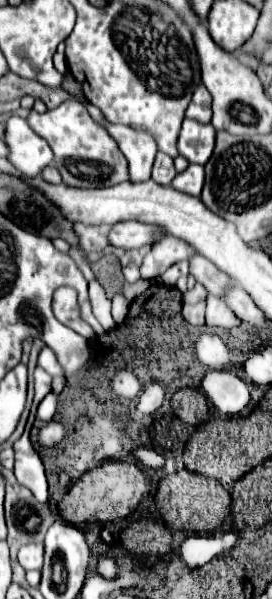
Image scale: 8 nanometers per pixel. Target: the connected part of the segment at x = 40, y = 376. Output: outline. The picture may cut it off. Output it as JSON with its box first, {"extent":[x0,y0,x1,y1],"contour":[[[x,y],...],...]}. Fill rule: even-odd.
{"extent":[35,368,51,402],"contour":[[[35,368],[35,402],[43,400],[51,392],[51,376],[43,368]]]}

